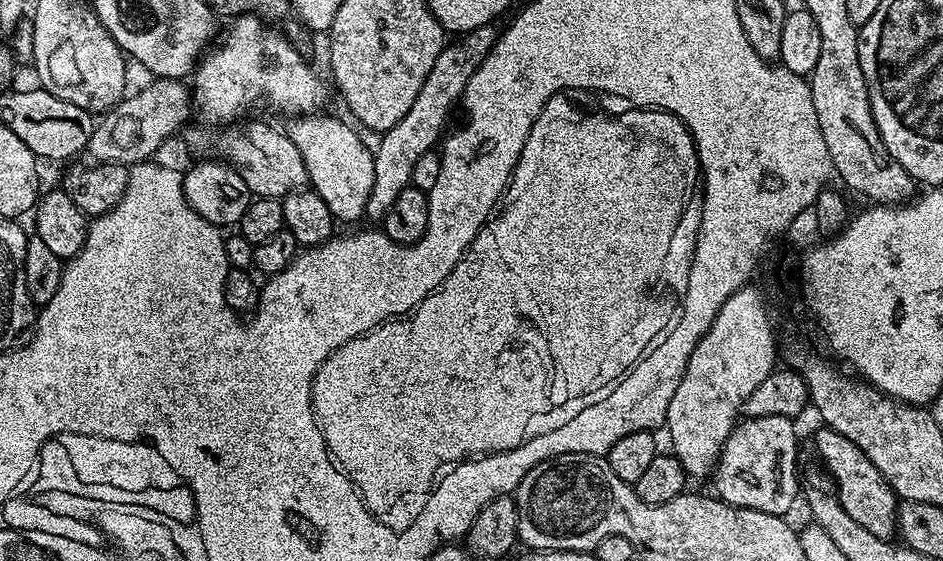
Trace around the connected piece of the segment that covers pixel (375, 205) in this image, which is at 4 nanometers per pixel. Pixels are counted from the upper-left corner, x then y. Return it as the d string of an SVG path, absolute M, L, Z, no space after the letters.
M495 23L483 24L474 30L463 33L459 38L453 39L456 40L453 44L452 41L445 43L443 50L438 54L438 59L434 61L434 66L430 69L430 74L426 74L426 82L422 82L422 90L418 90L418 98L414 98L410 110L406 110L406 118L401 118L391 130L379 137L380 145L375 145L372 158L374 162L374 186L370 190L370 198L364 207L364 216L367 219L370 218L376 220L376 222L383 221L384 215L390 210L390 206L394 206L398 194L411 185L411 175L414 166L417 165L418 158L421 158L422 154L433 151L441 143L446 132L444 126L448 122L448 114L455 104L457 107L461 103L474 70L478 70L478 66L482 66L486 54L492 49L494 42L501 34L501 29L496 27Z

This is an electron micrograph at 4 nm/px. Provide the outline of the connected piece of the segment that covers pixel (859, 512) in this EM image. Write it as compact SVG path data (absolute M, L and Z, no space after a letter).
M820 426L816 432L816 452L820 455L819 463L823 465L836 484L836 496L842 502L842 510L858 522L858 526L866 526L874 538L891 541L897 535L896 505L898 497L892 487L882 478L878 466L846 438L846 434L838 434L838 430Z

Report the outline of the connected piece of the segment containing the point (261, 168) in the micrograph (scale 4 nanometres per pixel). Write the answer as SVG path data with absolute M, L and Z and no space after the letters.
M260 120L250 121L248 128L222 129L216 140L216 152L221 161L239 171L253 197L283 198L308 184L306 162L302 162L302 154L298 154L298 146L294 146L287 131L279 132Z

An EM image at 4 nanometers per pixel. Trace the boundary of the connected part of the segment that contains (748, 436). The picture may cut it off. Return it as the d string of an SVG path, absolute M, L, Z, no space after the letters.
M750 416L741 419L726 438L720 451L720 459L714 465L715 495L736 508L762 510L766 514L787 517L792 503L798 500L798 493L802 488L798 468L796 472L796 428L792 424L795 423L786 416L771 416L770 418Z

